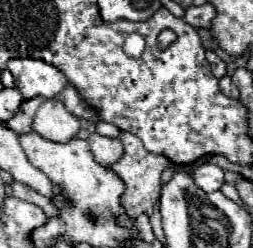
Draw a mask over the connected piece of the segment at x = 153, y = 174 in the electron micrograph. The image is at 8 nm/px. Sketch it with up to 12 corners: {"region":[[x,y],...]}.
{"region":[[121,132],[125,152],[111,164],[125,182],[121,202],[131,218],[153,212],[165,156],[149,154]]}

